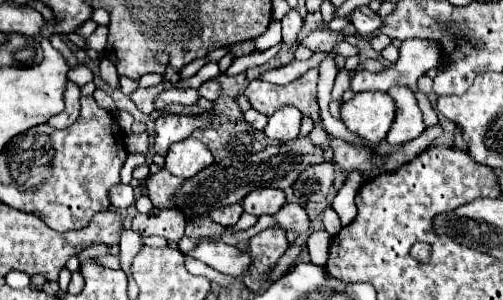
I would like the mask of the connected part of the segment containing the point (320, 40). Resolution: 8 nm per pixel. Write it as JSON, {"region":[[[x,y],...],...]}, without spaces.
{"region":[[[315,29],[305,39],[301,39],[301,45],[309,47],[311,51],[333,51],[335,41],[341,41],[341,39],[343,39],[341,33],[329,33],[329,31]]]}

